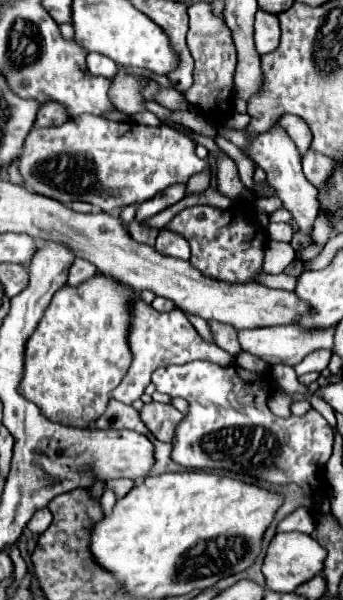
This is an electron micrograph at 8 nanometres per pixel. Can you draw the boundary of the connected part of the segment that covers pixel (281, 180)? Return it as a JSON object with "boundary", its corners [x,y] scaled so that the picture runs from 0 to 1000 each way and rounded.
{"boundary":[[[810,200],[793,207],[793,217],[729,232],[714,217],[671,217],[656,210],[636,213],[636,222],[653,230],[688,240],[700,250],[717,250],[723,260],[776,287],[776,303],[805,317],[805,327],[828,337],[828,347],[851,353],[863,377],[880,387],[904,387],[915,377],[915,367],[927,360],[927,317],[892,300],[875,273],[875,257],[845,227],[828,220],[828,213],[810,207]]]}

